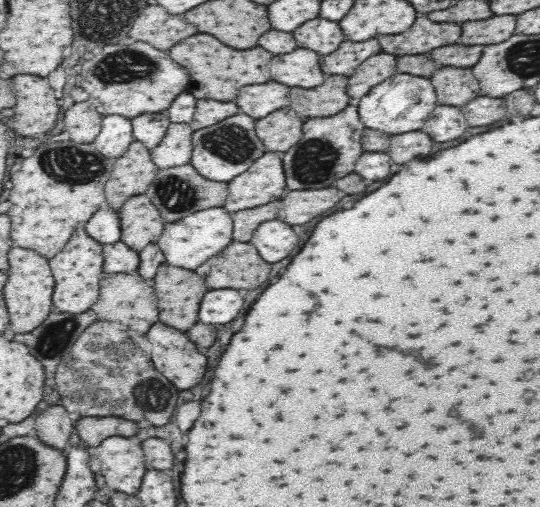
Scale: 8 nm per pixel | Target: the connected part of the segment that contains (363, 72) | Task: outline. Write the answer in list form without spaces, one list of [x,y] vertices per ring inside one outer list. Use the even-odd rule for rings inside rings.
[[[376,54],[368,58],[356,72],[348,78],[348,96],[359,98],[366,96],[370,88],[380,84],[380,80],[386,80],[388,76],[397,73],[396,58],[391,54]]]

